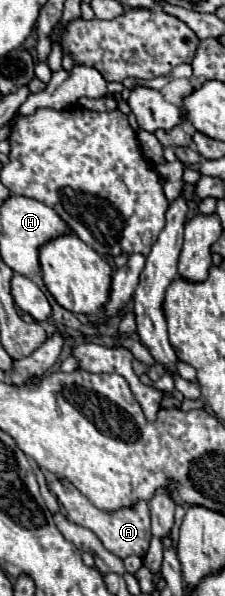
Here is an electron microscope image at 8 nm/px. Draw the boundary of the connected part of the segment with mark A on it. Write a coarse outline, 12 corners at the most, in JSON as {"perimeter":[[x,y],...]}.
{"perimeter":[[60,480],[50,490],[68,520],[90,528],[112,554],[146,556],[146,502],[118,512],[98,510]]}

